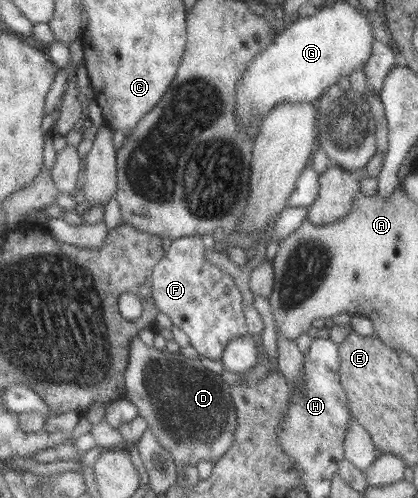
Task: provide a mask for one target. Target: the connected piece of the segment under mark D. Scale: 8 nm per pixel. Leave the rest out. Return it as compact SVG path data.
M134 337L124 373L123 397L135 405L138 415L147 421L150 433L171 455L176 471L201 461L215 463L233 446L238 415L230 385L219 374L207 370L198 358L147 347Z

